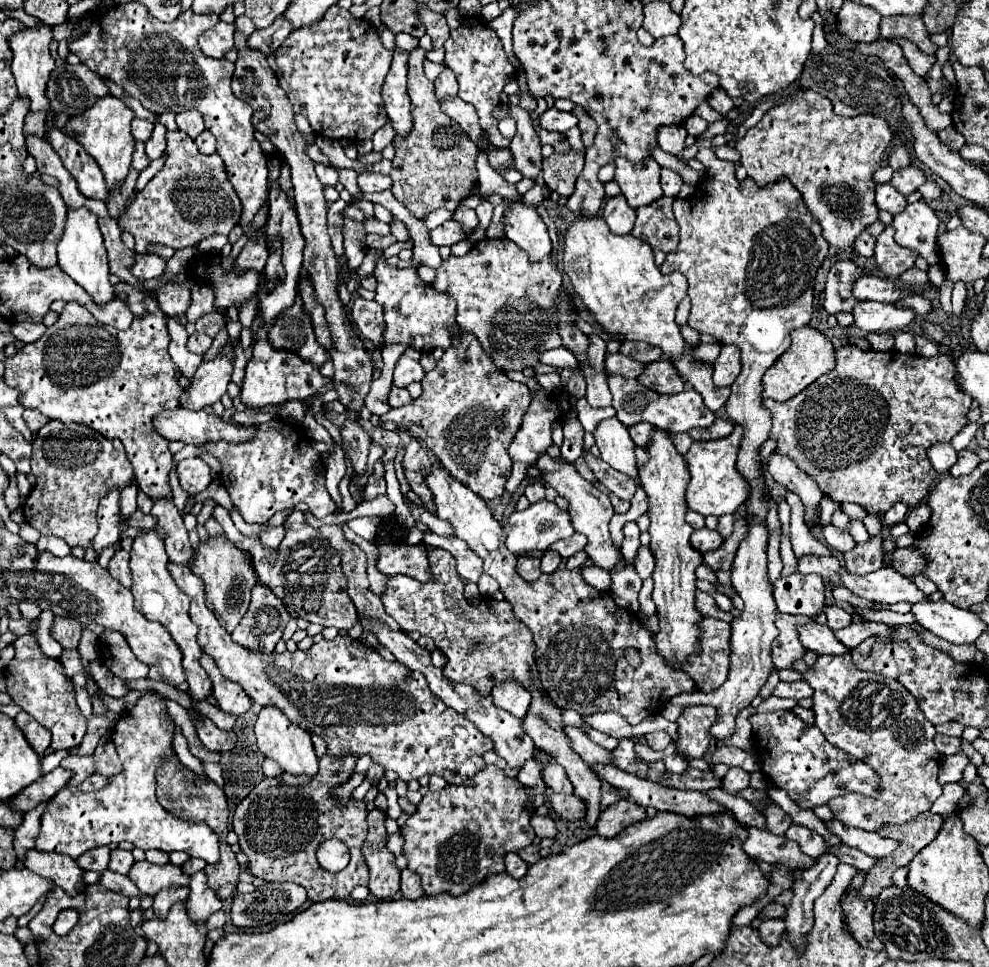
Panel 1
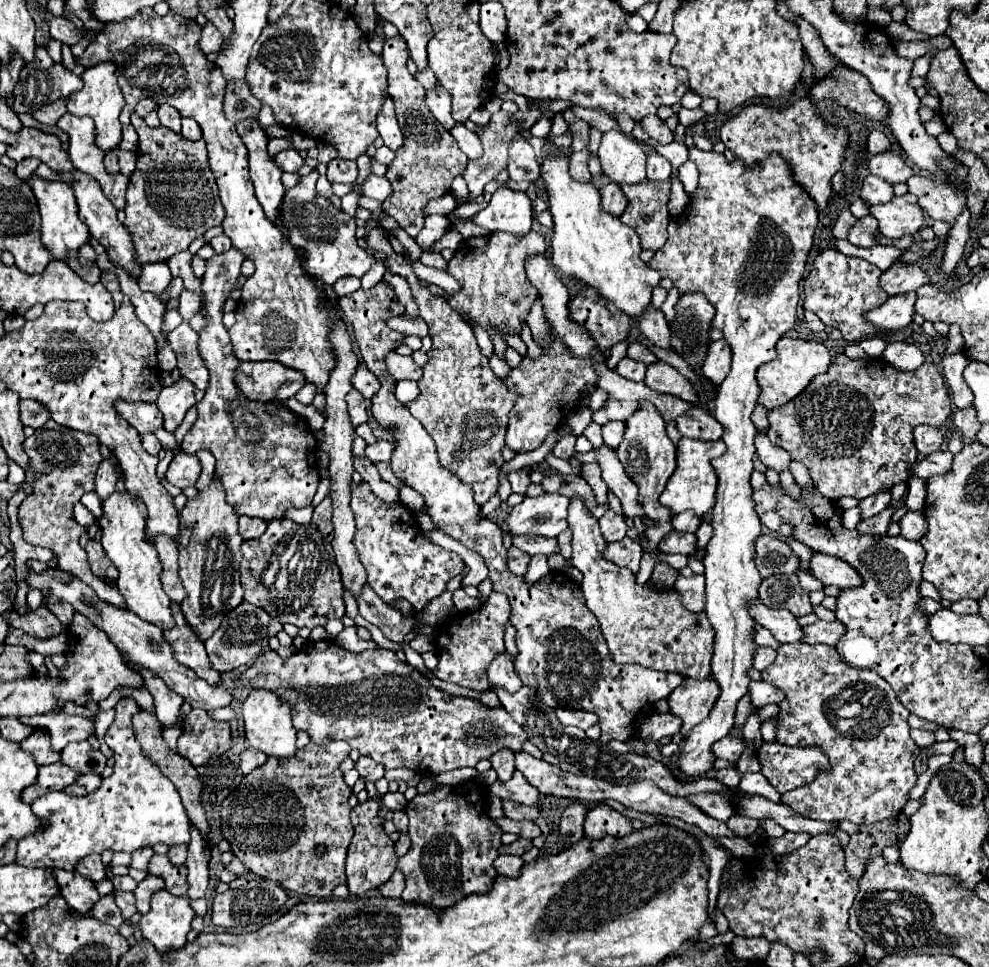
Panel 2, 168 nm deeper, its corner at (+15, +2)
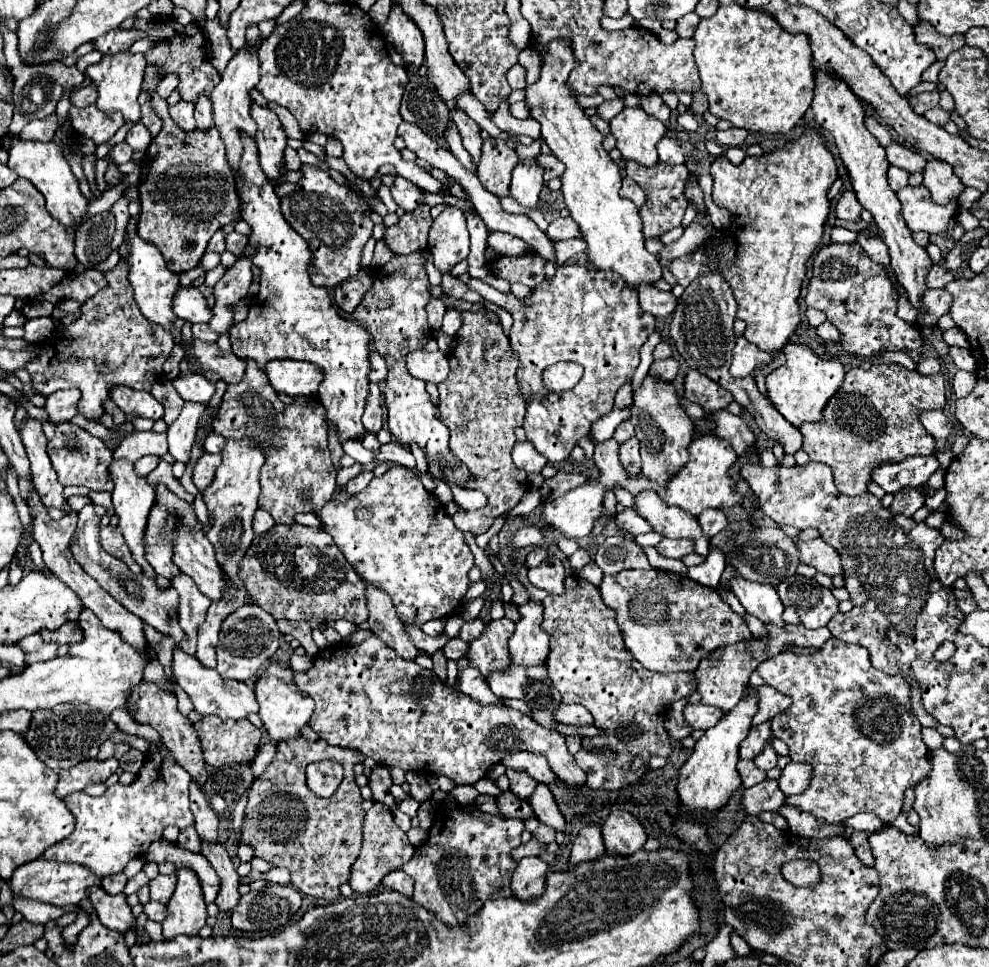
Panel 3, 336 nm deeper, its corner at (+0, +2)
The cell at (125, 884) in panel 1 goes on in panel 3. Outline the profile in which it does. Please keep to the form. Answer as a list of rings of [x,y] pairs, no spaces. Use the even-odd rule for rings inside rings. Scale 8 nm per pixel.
[[[149,901],[149,903],[145,903],[143,905],[143,913],[149,917],[149,919],[153,919],[153,921],[163,921],[165,919],[165,915],[167,915],[167,907],[163,905],[163,903],[157,903],[157,901]]]

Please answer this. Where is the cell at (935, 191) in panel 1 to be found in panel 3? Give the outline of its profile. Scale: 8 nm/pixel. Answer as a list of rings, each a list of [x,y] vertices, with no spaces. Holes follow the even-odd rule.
[[[937,159],[927,161],[927,167],[923,171],[923,185],[931,191],[933,201],[939,205],[959,201],[959,195],[965,191],[965,185],[953,173],[953,167]]]

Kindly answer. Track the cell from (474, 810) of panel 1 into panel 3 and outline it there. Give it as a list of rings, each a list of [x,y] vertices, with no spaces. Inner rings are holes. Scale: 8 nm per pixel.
[[[439,803],[435,821],[429,829],[427,843],[419,845],[411,861],[403,865],[403,871],[415,879],[415,893],[413,893],[415,903],[423,905],[439,921],[453,927],[453,925],[463,925],[465,919],[475,911],[479,911],[479,907],[483,907],[487,899],[511,897],[513,891],[509,887],[509,881],[513,869],[517,867],[515,859],[511,857],[511,851],[521,845],[521,831],[523,831],[523,823],[517,819],[493,817],[479,809],[473,809],[469,813],[459,803]]]

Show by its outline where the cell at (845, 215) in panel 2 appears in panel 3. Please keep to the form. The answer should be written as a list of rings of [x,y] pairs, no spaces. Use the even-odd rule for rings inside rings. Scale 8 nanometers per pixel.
[[[845,191],[841,195],[841,199],[839,199],[839,203],[837,203],[837,209],[835,209],[837,219],[843,219],[843,221],[859,221],[861,219],[859,217],[861,211],[863,211],[863,207],[855,199],[855,193],[853,191]]]

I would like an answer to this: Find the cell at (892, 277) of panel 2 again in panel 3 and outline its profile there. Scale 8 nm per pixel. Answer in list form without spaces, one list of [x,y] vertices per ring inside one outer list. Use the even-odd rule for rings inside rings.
[[[933,265],[925,277],[927,287],[945,287],[949,281],[953,281],[953,275],[949,269],[943,269],[941,265]]]

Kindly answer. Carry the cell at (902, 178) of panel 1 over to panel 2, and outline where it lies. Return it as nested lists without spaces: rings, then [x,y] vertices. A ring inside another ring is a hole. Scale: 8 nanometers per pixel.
[[[884,151],[880,155],[870,155],[868,169],[872,175],[880,175],[882,179],[886,179],[892,185],[904,183],[914,173],[902,155],[896,155],[892,151]]]

